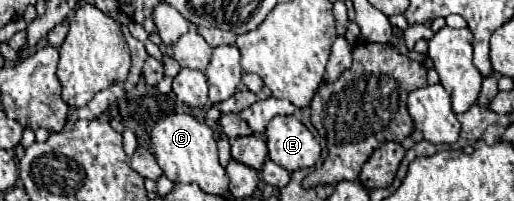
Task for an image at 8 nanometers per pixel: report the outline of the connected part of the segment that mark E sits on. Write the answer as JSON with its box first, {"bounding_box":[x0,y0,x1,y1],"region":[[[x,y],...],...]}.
{"bounding_box":[265,115,321,173],"region":[[[293,115],[271,119],[265,131],[265,141],[269,159],[289,173],[313,167],[321,155],[321,147],[313,133]]]}

